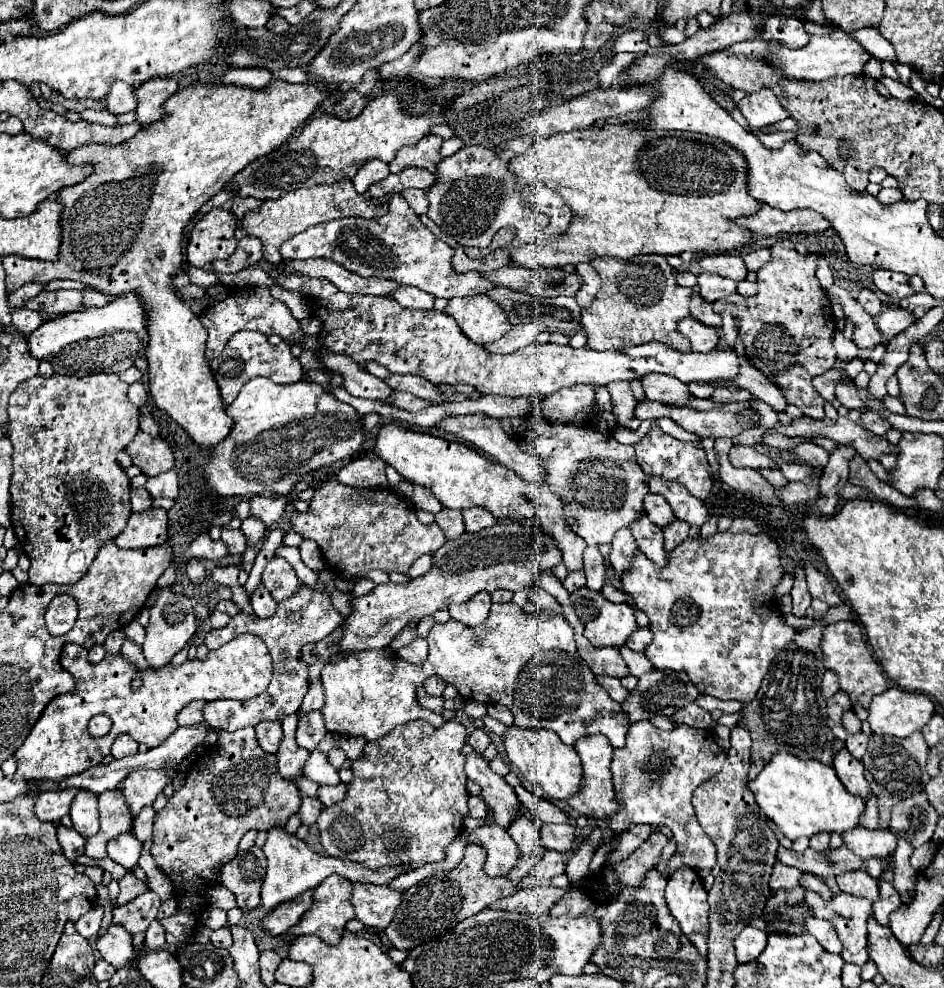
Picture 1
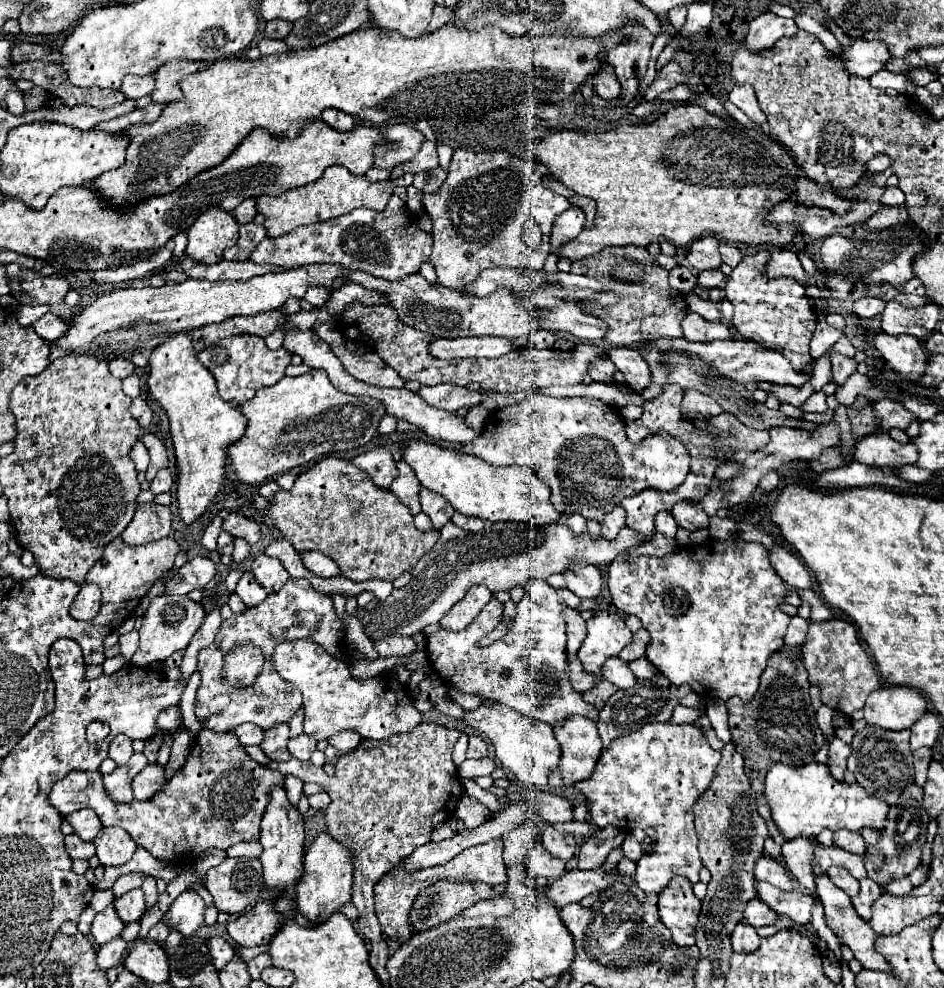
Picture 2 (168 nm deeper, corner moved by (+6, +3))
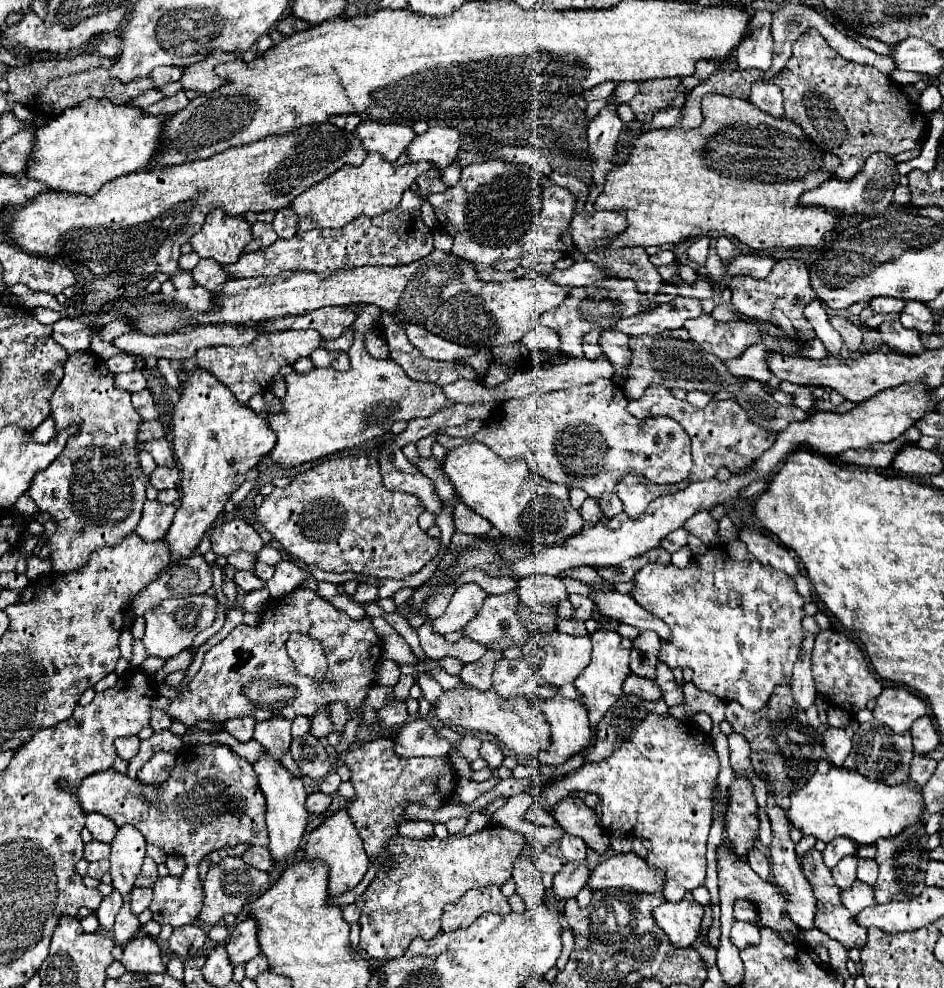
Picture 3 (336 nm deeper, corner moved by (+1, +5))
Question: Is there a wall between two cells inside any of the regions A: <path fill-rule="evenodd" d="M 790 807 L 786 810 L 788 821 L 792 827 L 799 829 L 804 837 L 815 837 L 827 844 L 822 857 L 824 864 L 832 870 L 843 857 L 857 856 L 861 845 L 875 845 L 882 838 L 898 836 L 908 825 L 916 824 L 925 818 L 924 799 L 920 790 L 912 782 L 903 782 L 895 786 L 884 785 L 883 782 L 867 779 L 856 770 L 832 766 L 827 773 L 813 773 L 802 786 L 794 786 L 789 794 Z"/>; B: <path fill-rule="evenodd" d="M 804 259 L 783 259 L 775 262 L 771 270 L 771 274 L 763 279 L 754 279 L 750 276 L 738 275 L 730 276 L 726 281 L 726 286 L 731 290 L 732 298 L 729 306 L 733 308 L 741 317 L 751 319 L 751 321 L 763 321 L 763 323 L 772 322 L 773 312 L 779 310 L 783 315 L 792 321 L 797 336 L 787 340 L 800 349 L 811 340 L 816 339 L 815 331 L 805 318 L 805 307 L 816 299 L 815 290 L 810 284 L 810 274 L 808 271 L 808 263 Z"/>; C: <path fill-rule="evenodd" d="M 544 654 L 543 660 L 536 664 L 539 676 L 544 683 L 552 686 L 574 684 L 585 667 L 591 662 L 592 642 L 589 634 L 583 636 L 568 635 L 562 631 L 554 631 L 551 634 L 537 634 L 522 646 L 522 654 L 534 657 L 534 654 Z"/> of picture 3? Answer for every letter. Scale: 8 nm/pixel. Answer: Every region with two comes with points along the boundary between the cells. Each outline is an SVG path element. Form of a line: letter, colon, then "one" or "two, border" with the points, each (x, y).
A: two, border (826, 843), (837, 836), (846, 836), (859, 846)
B: one
C: one

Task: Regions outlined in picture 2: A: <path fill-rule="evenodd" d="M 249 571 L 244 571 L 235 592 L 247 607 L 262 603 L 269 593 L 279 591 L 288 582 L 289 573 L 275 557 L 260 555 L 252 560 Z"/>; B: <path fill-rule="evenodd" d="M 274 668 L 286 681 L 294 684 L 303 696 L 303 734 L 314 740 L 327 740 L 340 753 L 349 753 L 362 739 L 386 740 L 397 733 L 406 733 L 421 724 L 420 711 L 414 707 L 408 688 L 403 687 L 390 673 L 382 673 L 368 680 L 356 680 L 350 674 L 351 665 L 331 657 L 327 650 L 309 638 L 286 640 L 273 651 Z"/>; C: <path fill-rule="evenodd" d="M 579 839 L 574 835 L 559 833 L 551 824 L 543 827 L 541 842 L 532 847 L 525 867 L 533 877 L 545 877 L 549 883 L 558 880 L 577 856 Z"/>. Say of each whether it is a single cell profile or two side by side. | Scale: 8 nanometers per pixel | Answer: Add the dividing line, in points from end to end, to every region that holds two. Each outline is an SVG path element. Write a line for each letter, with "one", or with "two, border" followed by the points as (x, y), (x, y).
A: two, border (250, 570), (255, 580), (268, 593)
B: two, border (362, 738), (354, 730), (345, 729), (339, 730), (326, 739)
C: two, border (541, 842), (551, 854), (562, 858), (568, 863)

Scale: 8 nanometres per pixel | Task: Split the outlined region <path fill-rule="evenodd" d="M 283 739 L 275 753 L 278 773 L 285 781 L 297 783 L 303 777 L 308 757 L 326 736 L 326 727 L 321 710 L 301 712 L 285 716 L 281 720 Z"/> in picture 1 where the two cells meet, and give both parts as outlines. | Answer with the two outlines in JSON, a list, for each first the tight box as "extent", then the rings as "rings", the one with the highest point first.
[{"extent":[294,710,327,753],"rings":[[[321,710],[297,711],[297,720],[298,724],[294,733],[296,743],[302,749],[312,753],[327,733],[322,712]]]},{"extent":[275,713,311,783],"rings":[[[297,713],[285,716],[281,720],[283,739],[280,749],[275,753],[278,760],[278,773],[285,778],[285,781],[297,783],[299,777],[303,777],[304,765],[308,761],[311,752],[302,749],[296,743],[294,733],[298,724]]]}]

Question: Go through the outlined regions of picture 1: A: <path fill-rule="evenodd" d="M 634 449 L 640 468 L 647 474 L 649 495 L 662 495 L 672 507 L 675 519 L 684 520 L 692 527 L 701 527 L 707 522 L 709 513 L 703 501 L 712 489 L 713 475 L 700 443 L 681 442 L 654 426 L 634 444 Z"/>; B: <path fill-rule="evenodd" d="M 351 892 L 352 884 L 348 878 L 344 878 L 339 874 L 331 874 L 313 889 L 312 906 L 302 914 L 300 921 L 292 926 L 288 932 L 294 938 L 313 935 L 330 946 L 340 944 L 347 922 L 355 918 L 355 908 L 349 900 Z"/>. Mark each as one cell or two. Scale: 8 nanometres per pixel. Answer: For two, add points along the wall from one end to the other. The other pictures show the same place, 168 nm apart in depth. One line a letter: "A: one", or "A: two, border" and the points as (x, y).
A: two, border (647, 475), (661, 475), (669, 480), (677, 481), (702, 501)
B: one

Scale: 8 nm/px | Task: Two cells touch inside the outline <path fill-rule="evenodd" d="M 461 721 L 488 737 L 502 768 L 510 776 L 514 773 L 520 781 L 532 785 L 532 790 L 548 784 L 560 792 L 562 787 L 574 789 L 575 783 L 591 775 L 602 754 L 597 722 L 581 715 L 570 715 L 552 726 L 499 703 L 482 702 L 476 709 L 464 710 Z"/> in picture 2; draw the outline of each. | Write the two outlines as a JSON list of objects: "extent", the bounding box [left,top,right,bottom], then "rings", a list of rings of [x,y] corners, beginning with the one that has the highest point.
[{"extent":[461,702,561,790],"rings":[[[482,702],[476,709],[464,710],[461,721],[479,731],[481,736],[488,737],[492,742],[495,757],[510,776],[513,777],[514,773],[520,781],[532,785],[532,790],[548,785],[548,774],[557,768],[561,756],[552,725],[496,702],[494,704]]]},{"extent":[548,715,602,792],"rings":[[[570,715],[563,721],[553,725],[556,741],[561,750],[560,762],[557,768],[548,774],[548,784],[562,792],[562,787],[574,789],[575,783],[587,779],[594,771],[600,755],[602,754],[601,737],[597,731],[597,722],[581,715]]]}]

